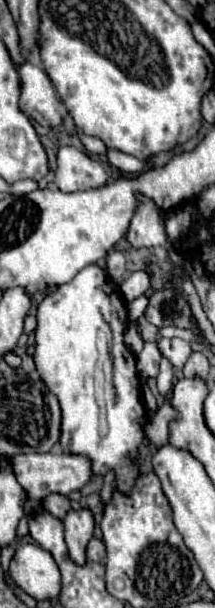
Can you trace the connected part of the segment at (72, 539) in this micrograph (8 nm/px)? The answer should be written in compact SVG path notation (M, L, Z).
M87 508L69 510L63 522L65 522L65 542L69 548L69 556L75 564L83 566L87 542L93 538L93 526L95 526L93 514Z

